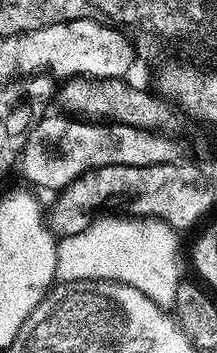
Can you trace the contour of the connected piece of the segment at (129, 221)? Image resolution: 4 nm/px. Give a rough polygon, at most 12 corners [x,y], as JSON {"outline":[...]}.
{"outline":[[88,221],[57,242],[55,277],[120,282],[174,307],[176,227]]}

